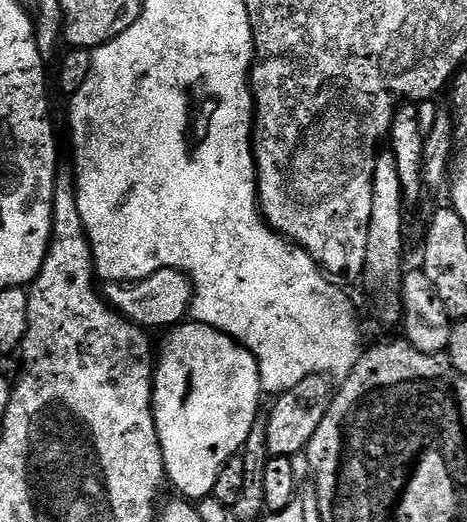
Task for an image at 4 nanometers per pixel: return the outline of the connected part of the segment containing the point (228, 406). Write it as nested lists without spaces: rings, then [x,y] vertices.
[[[186,320],[179,326],[172,327],[164,335],[165,343],[159,346],[159,353],[155,358],[155,369],[153,371],[153,419],[155,420],[155,428],[159,436],[159,444],[163,450],[163,464],[165,465],[165,477],[168,485],[177,489],[176,493],[186,500],[200,500],[208,498],[216,491],[217,475],[220,474],[222,466],[225,465],[226,458],[232,458],[240,455],[247,436],[251,432],[251,428],[259,421],[257,409],[261,406],[261,398],[263,399],[263,391],[261,389],[261,377],[259,376],[259,368],[255,356],[247,349],[241,346],[229,335],[219,332],[215,328],[211,328],[202,322]]]

